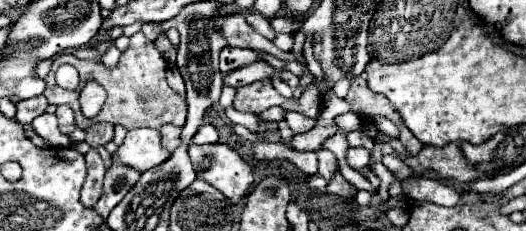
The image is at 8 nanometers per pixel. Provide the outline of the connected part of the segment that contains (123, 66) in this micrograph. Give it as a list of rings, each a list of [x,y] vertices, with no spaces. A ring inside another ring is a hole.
[[[141,31],[135,33],[129,41],[129,47],[121,53],[121,59],[115,67],[105,67],[99,61],[81,61],[75,55],[61,55],[55,57],[51,73],[47,75],[47,89],[45,89],[45,97],[49,103],[53,105],[69,105],[75,111],[75,119],[77,119],[77,127],[81,127],[83,131],[91,127],[91,123],[113,123],[113,125],[123,125],[125,129],[137,129],[137,127],[151,127],[151,129],[161,129],[163,125],[171,123],[177,127],[185,125],[185,117],[187,117],[187,107],[183,97],[179,97],[165,81],[165,69],[167,63],[163,63],[163,55],[155,49],[153,41],[149,41]],[[63,63],[71,63],[81,77],[81,83],[77,89],[61,89],[55,83],[55,69],[61,67]],[[87,79],[95,79],[97,83],[105,88],[107,92],[107,101],[103,105],[103,109],[99,111],[99,115],[95,119],[87,119],[81,113],[79,107],[79,91],[85,85]]]

